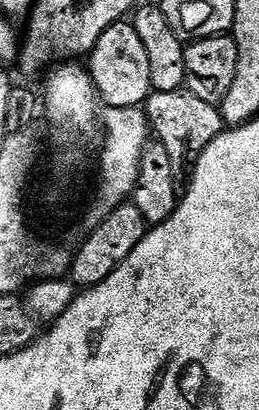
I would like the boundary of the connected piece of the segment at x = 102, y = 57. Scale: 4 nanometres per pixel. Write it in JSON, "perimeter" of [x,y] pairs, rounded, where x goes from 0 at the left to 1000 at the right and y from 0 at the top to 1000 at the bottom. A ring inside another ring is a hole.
{"perimeter":[[[494,51],[444,56],[378,90],[378,105],[336,137],[332,171],[355,185],[375,234],[398,249],[405,241],[417,261],[541,261],[591,224],[564,110],[548,110],[548,90],[533,90],[521,63]]]}

